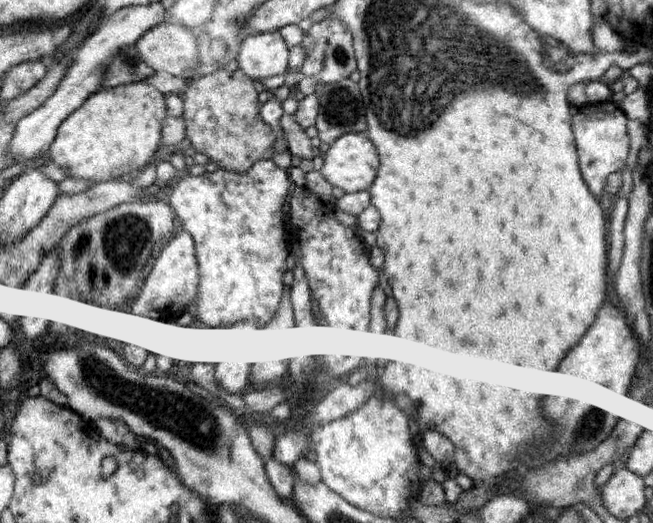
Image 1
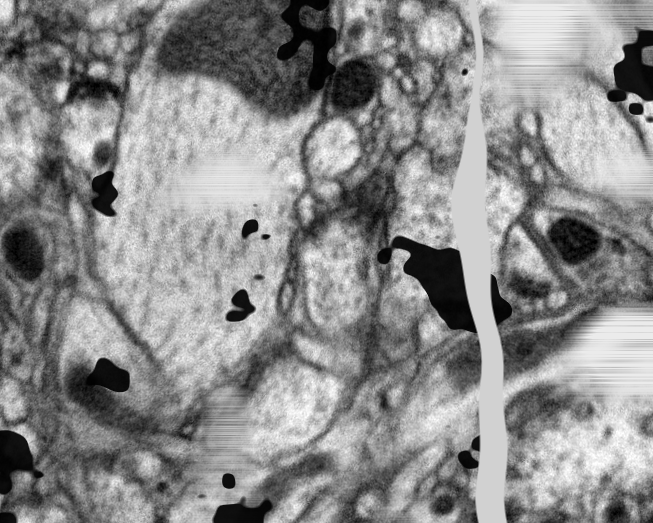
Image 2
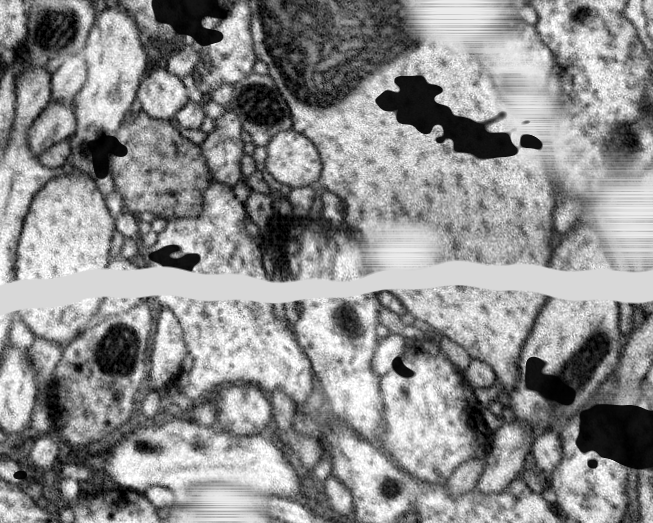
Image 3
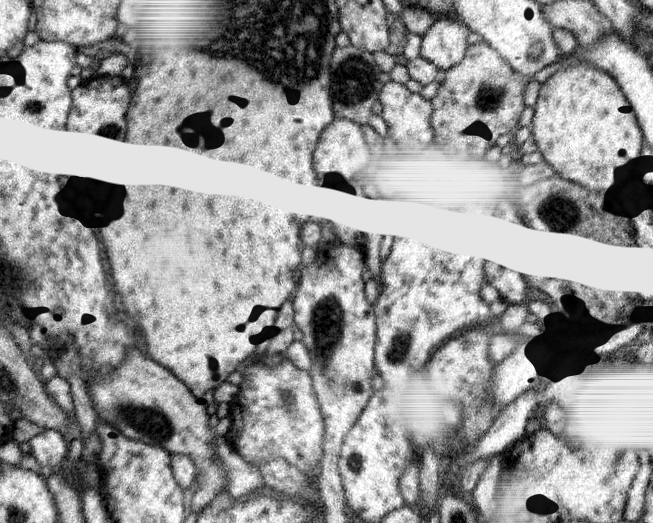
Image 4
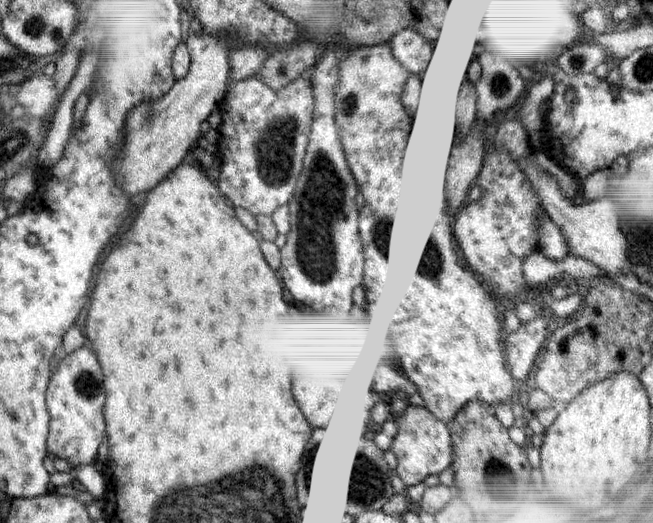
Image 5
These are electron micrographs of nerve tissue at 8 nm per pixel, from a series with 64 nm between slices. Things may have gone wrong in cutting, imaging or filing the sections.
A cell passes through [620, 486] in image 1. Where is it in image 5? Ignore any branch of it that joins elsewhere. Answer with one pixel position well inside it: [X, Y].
[39, 93]

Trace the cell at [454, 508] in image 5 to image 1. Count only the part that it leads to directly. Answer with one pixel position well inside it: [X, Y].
[263, 56]

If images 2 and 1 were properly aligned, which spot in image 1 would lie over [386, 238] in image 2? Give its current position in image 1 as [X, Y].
[287, 253]

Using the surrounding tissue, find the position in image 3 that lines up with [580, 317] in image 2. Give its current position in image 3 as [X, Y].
[138, 435]

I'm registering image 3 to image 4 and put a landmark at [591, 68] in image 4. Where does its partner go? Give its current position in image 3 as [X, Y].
[43, 193]

